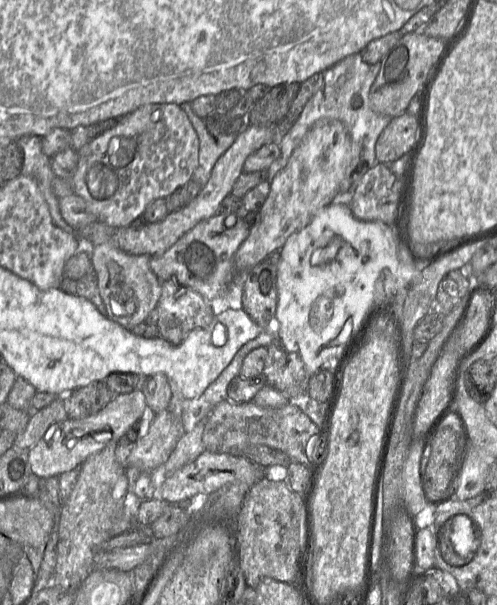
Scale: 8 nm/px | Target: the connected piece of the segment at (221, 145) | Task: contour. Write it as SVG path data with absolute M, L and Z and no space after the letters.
M187 102L179 106L186 113L199 139L199 163L191 180L202 188L208 182L214 165L235 142L238 134L213 136L207 130L204 119L194 113L191 103Z

